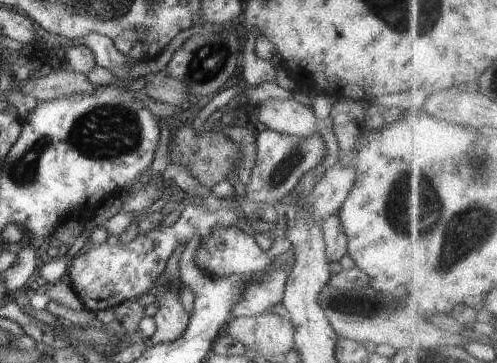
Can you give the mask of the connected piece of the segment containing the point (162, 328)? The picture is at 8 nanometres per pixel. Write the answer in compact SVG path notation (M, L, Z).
M160 281L152 291L157 298L158 311L154 315L156 333L145 339L145 346L176 341L189 323L189 315L180 300L180 289Z

